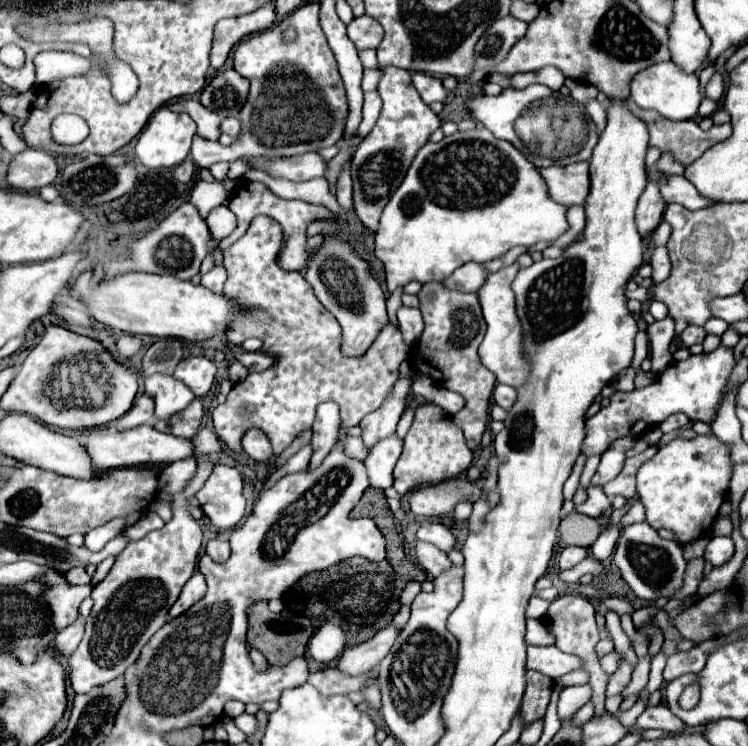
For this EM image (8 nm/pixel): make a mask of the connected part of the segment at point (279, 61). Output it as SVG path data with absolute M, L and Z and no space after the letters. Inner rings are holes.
M318 2L304 4L290 12L274 28L246 36L234 50L234 68L250 80L248 98L240 110L240 138L230 146L194 138L192 160L200 168L210 168L216 162L234 162L240 158L258 158L264 154L274 156L300 156L334 146L344 132L348 118L346 90L336 66L336 58L324 30L318 22ZM284 28L296 28L296 40L284 44L280 34Z

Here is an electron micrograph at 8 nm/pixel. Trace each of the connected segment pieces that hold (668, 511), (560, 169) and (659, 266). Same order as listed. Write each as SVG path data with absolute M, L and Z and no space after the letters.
M714 434L692 440L680 438L660 448L658 454L638 470L638 494L646 508L646 522L658 530L670 530L682 546L704 536L718 514L720 500L730 488L732 470L730 448Z
M588 162L540 168L540 176L544 178L548 194L554 202L562 206L584 206L584 198L590 188Z
M660 246L660 248L654 250L650 266L654 270L654 274L652 274L654 284L658 284L658 282L668 278L668 274L670 274L670 258L668 258L668 248L666 246Z

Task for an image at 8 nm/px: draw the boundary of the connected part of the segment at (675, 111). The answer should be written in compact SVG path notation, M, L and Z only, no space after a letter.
M658 62L644 70L640 70L632 82L630 82L630 98L644 110L656 110L668 120L690 120L700 106L700 88L698 78L694 74L686 76L684 72L678 72L674 64L670 62Z

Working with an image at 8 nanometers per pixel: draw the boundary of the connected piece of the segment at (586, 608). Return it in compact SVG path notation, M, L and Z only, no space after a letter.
M566 594L566 596L558 596L554 602L550 602L550 608L544 616L544 622L548 626L548 632L554 636L554 644L556 648L560 648L562 652L568 654L576 654L583 661L583 670L589 674L589 684L592 686L592 701L594 704L594 715L600 716L605 712L605 691L607 687L607 675L602 670L596 650L594 646L598 644L600 636L598 636L598 624L594 618L596 610L592 606L592 602L584 596L576 596L576 594Z

